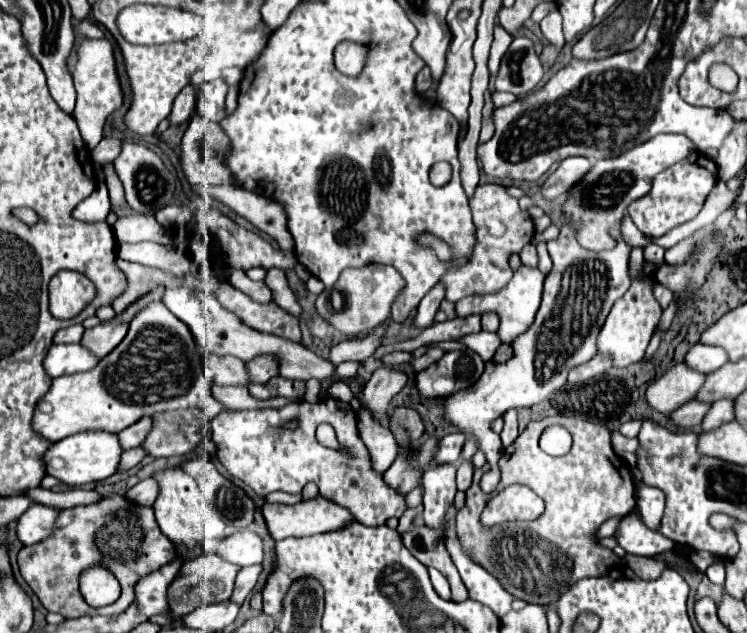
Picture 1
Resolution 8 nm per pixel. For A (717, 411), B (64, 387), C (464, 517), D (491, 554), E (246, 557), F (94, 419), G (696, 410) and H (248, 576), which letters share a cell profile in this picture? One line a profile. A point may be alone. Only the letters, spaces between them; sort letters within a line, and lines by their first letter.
A
B F
C D
E
G
H

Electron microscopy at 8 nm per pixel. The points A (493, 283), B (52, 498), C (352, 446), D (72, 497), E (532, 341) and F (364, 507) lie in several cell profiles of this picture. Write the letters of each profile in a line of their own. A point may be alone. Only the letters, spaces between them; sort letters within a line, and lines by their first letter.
A
B D
C F
E

